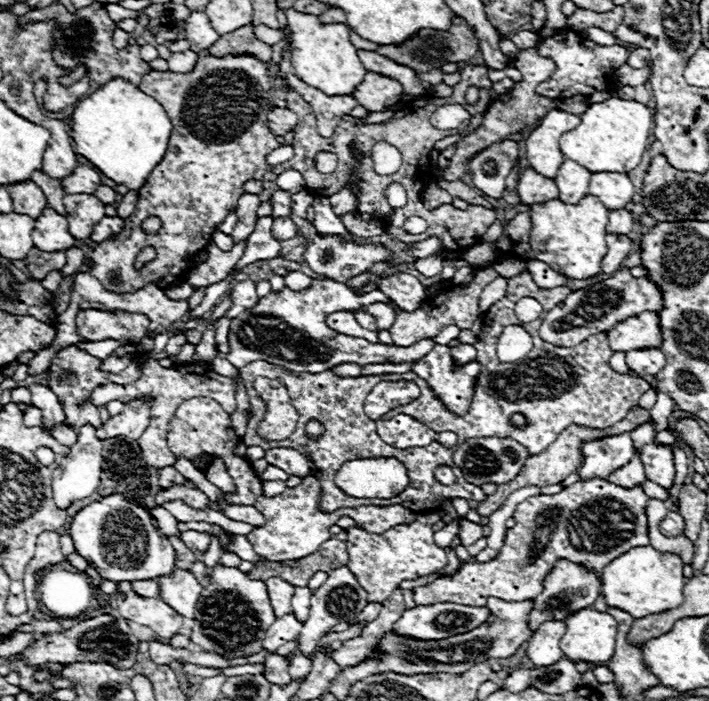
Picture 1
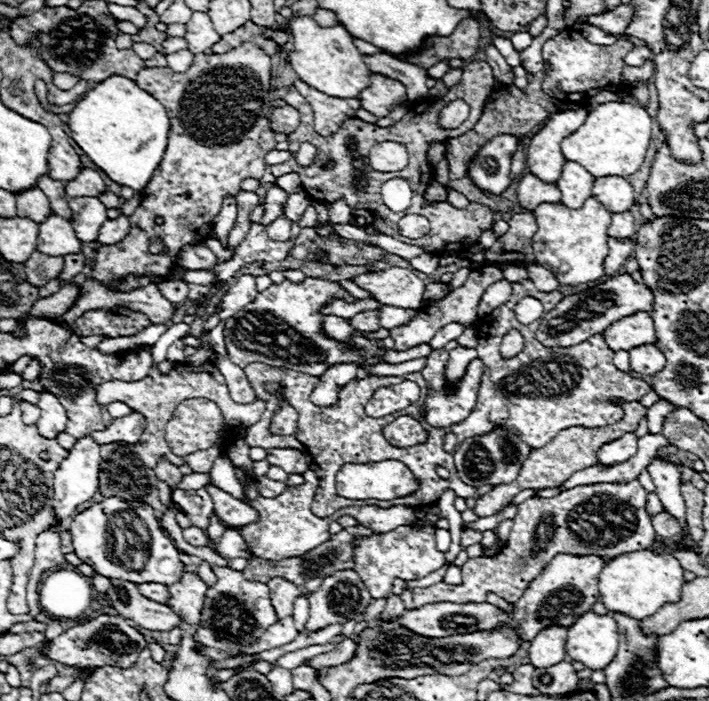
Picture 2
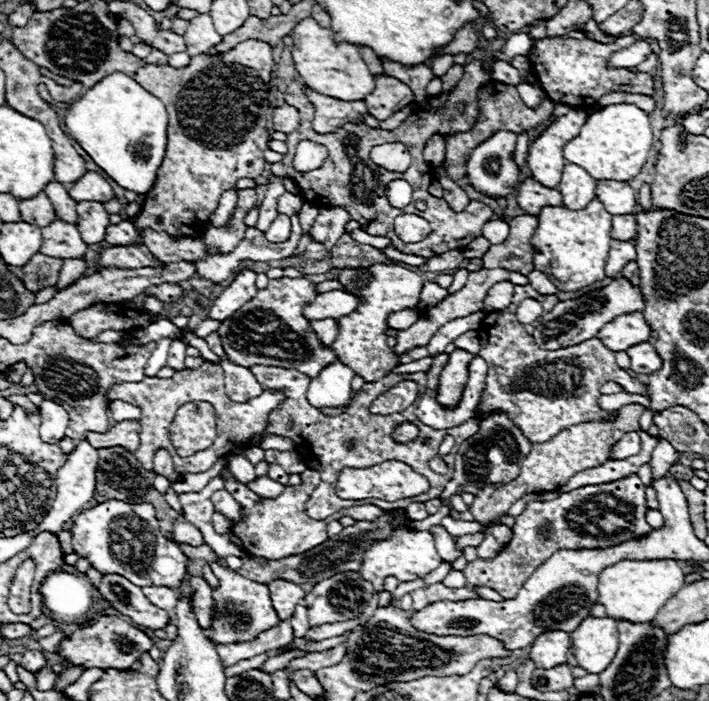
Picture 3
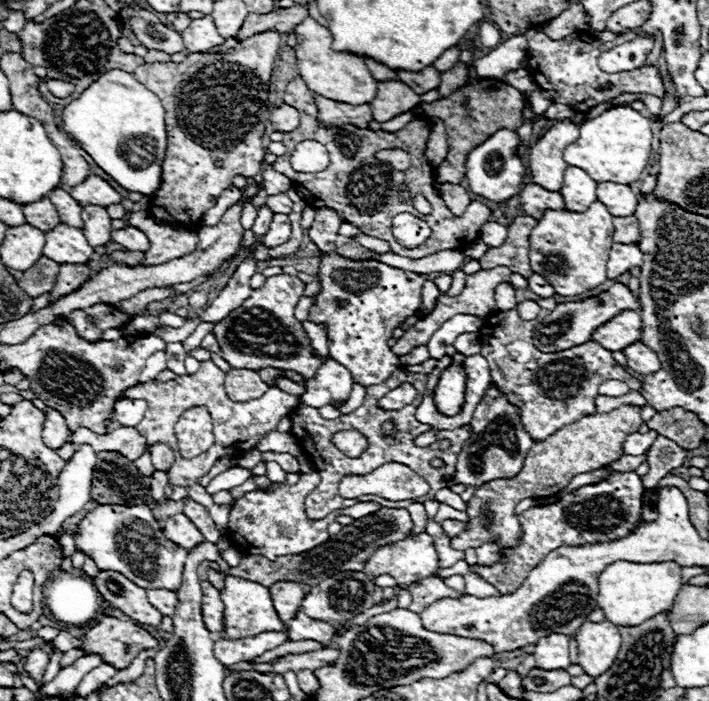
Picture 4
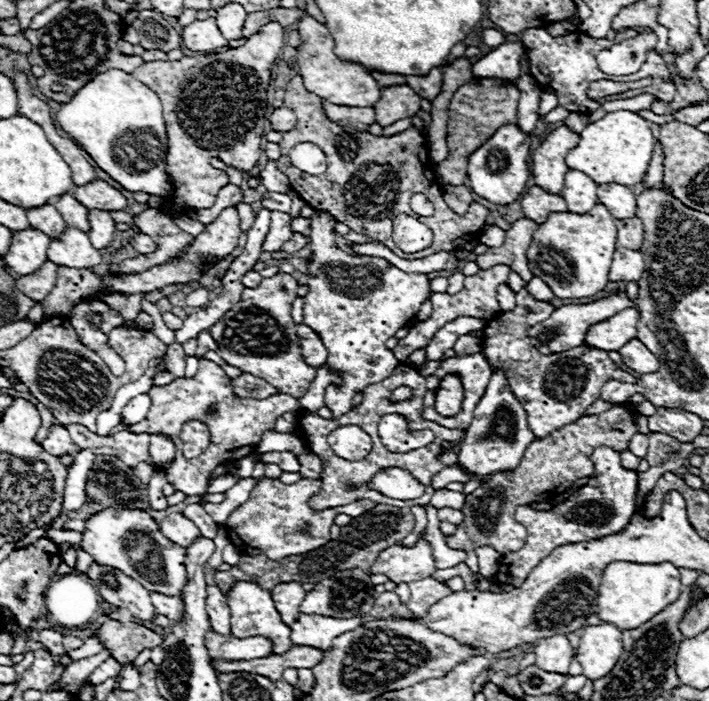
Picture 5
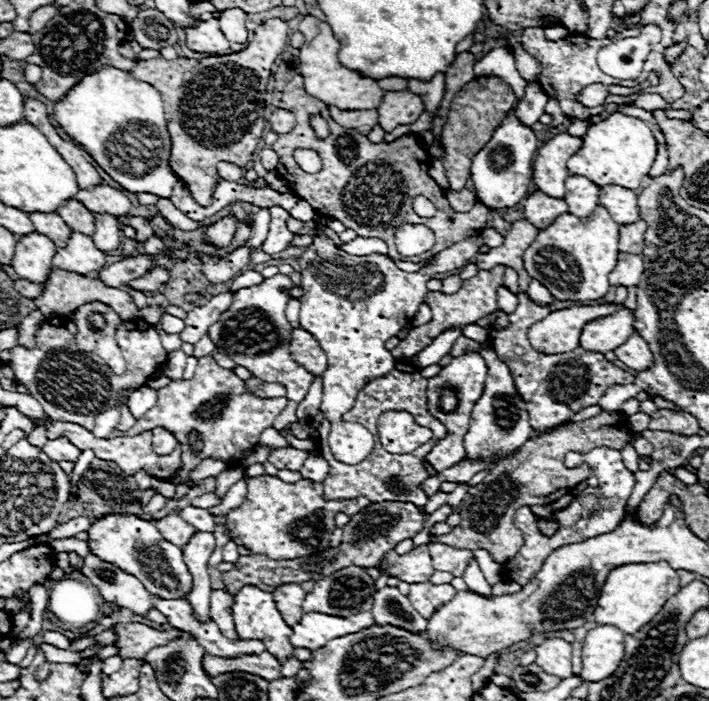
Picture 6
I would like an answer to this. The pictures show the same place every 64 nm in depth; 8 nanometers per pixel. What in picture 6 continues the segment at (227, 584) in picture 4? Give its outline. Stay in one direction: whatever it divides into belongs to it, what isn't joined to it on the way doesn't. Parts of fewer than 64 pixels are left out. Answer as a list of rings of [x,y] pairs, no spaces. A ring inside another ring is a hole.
[[[242,586],[236,594],[234,594],[234,604],[232,604],[232,616],[234,616],[234,628],[236,634],[240,638],[258,638],[264,644],[268,644],[268,652],[272,652],[278,660],[284,660],[284,668],[282,668],[282,676],[284,678],[296,678],[300,664],[298,660],[294,660],[292,656],[292,644],[290,644],[290,636],[292,636],[292,628],[282,620],[282,614],[276,610],[276,602],[272,598],[270,592],[260,590],[258,586]]]

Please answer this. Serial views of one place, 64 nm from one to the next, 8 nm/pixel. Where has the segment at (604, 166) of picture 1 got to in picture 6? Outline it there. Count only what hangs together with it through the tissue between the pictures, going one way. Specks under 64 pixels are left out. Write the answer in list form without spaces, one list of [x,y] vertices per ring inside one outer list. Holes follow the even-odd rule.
[[[622,112],[610,114],[606,120],[592,124],[582,138],[582,148],[570,156],[568,170],[580,176],[588,176],[598,186],[618,184],[622,188],[640,188],[656,158],[656,138],[648,124],[640,118],[626,116]]]

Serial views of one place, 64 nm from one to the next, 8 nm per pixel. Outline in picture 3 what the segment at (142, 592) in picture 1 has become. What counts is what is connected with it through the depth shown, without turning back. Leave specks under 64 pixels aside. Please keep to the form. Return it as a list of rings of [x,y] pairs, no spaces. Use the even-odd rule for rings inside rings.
[[[144,586],[142,588],[144,596],[148,596],[148,600],[152,600],[152,604],[168,610],[168,612],[174,612],[174,606],[176,606],[176,592],[172,588],[166,588],[166,586]]]

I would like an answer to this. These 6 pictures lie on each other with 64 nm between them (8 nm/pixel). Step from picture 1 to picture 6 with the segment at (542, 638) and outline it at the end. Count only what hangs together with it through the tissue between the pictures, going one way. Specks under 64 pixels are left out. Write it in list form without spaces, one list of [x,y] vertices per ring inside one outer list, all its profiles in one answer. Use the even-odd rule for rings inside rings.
[[[546,638],[540,646],[534,648],[538,658],[536,664],[554,676],[560,676],[562,680],[572,674],[572,644],[568,644],[562,638]]]

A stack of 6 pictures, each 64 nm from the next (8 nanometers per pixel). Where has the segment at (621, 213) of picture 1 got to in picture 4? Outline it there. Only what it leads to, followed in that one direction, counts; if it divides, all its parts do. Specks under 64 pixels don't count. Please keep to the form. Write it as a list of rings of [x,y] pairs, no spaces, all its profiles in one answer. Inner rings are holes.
[[[626,216],[626,218],[614,218],[614,242],[620,244],[638,244],[640,238],[640,222],[636,216]]]

